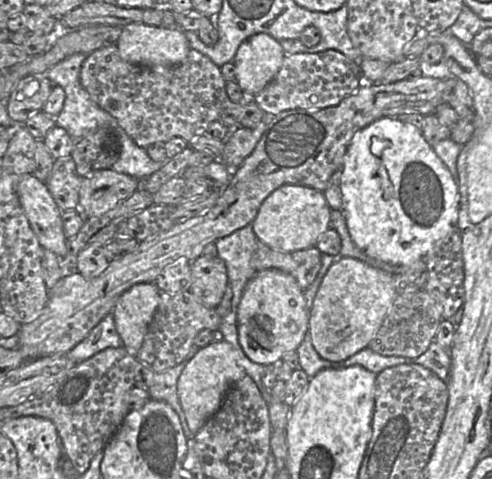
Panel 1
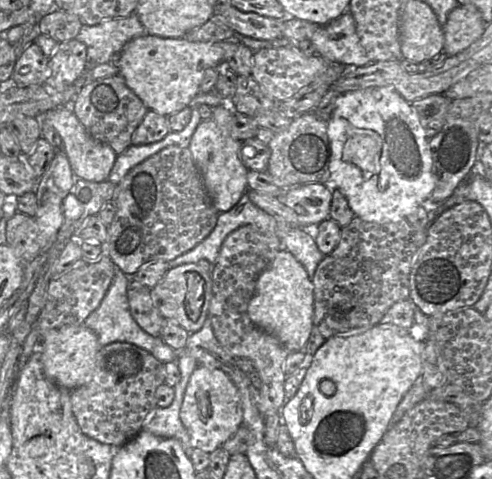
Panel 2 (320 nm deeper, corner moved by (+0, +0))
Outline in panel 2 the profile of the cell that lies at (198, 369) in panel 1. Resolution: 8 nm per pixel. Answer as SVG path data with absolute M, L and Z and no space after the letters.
M199 365L190 376L180 408L192 447L208 453L221 447L242 424L242 415L239 390L229 376L221 369Z

